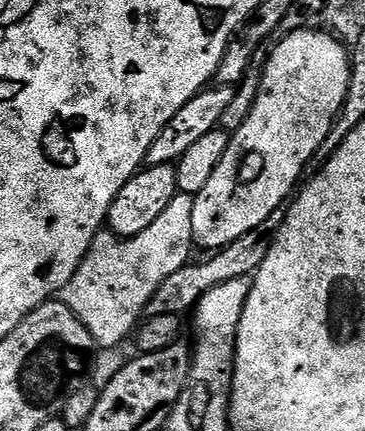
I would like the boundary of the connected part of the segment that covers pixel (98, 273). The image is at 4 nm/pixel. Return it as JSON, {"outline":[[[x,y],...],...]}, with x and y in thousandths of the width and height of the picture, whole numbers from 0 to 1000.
{"outline":[[[488,448],[479,455],[501,469],[512,506],[430,501],[433,515],[458,515],[458,534],[447,534],[447,524],[436,524],[436,534],[397,529],[397,538],[362,552],[332,552],[301,538],[271,541],[211,631],[167,675],[167,698],[203,724],[211,742],[222,742],[222,752],[233,752],[233,761],[244,761],[263,805],[326,803],[356,775],[362,782],[419,677],[430,677],[474,631],[526,606],[534,550],[523,522],[534,464],[518,450]]]}

